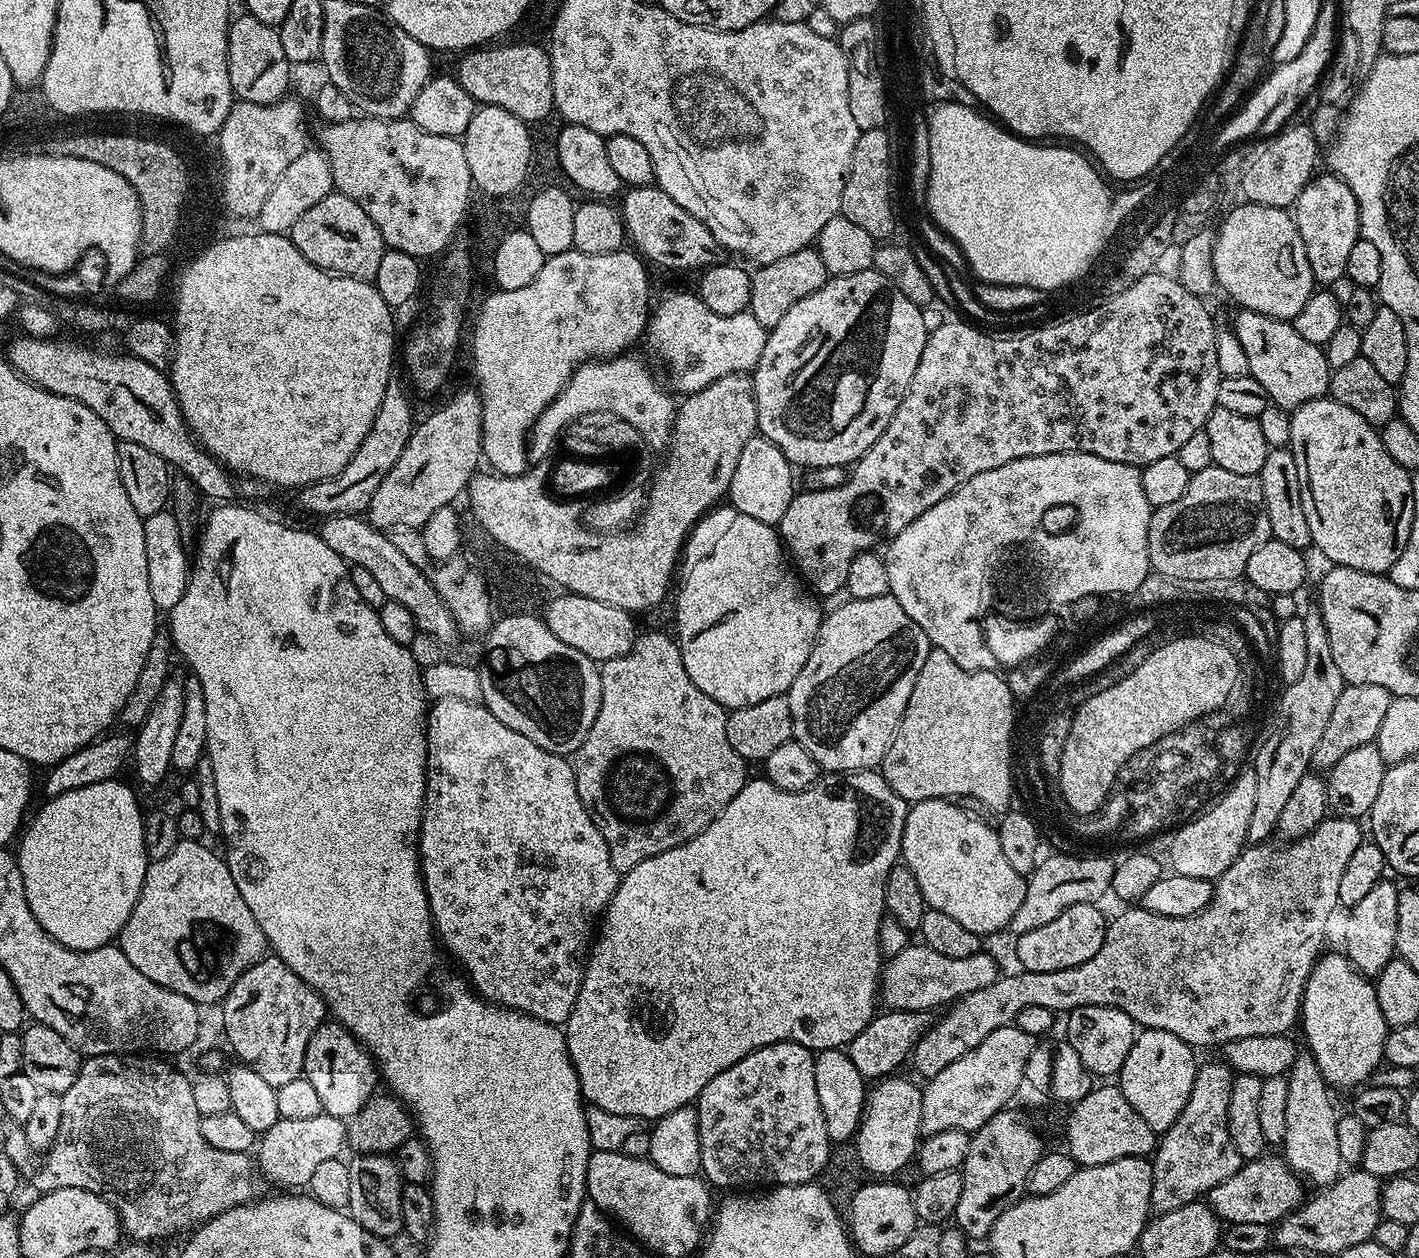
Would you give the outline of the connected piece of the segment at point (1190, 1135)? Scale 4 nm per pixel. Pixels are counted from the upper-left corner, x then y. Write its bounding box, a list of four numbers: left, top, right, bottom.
[1150,1059,1241,1214]

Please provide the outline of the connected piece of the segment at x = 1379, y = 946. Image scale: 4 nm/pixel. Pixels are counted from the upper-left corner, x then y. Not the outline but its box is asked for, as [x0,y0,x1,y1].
[1342,878,1401,978]

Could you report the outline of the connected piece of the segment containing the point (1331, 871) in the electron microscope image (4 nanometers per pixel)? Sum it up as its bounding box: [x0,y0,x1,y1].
[911,814,1362,1078]

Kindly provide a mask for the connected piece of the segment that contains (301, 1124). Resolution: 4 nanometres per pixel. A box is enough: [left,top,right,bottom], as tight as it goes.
[254,1115,348,1190]

